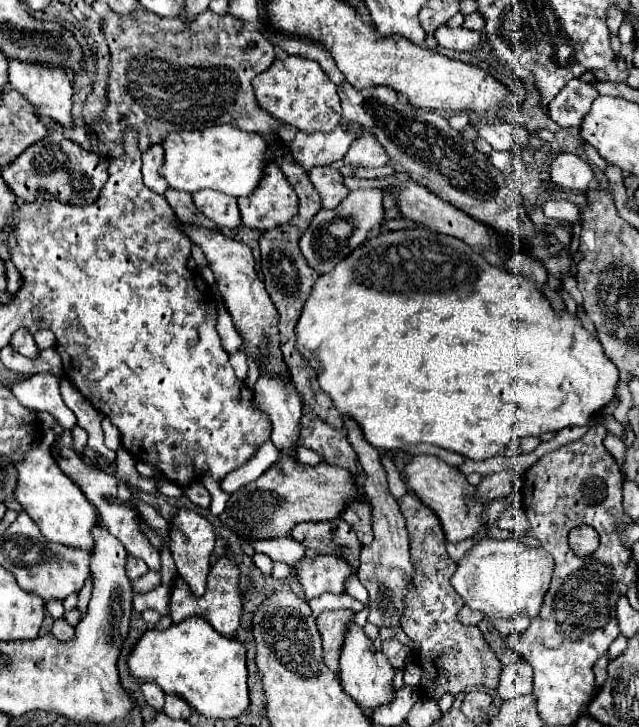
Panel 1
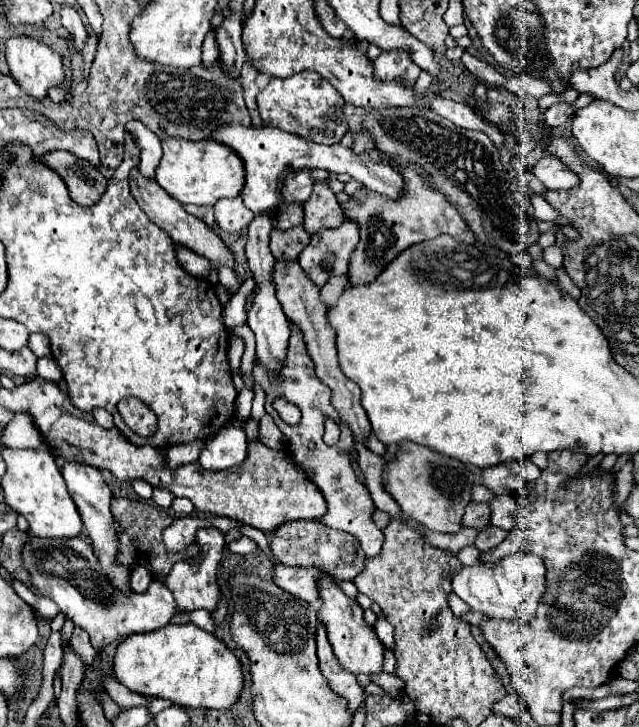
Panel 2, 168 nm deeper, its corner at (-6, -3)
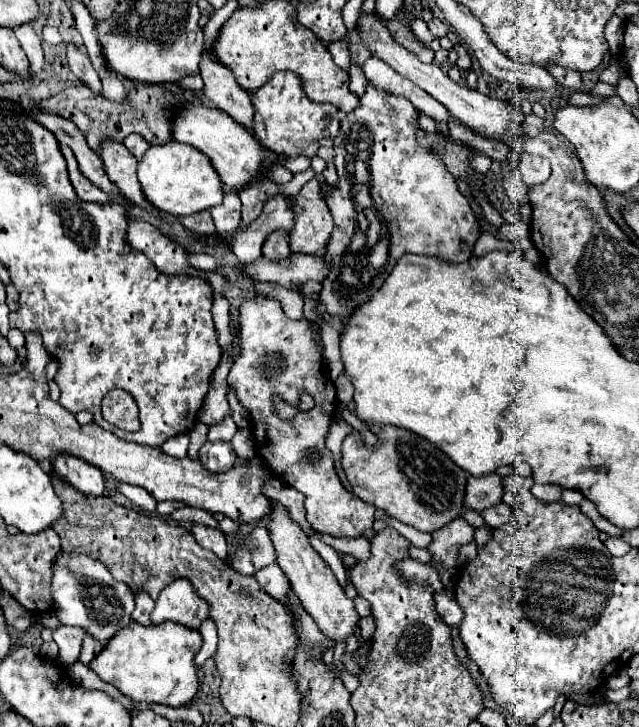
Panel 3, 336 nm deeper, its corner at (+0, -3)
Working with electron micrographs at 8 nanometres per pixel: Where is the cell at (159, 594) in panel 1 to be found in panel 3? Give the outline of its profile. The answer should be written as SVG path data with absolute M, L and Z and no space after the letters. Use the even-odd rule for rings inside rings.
M59 551L59 557L55 557L51 573L53 573L51 577L53 613L59 617L61 623L83 627L93 639L105 645L115 633L119 633L133 621L131 617L135 609L133 589L127 583L115 581L103 563L81 553Z

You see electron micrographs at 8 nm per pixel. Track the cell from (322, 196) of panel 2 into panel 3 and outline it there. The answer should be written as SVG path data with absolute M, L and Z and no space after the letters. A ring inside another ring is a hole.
M309 181L295 197L295 227L291 231L291 251L321 253L333 231L331 213L319 197L319 181Z

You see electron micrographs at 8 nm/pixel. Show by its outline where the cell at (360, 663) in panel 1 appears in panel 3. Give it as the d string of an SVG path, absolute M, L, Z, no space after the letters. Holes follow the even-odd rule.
M273 503L273 511L267 519L267 529L271 533L271 541L277 551L277 565L289 577L291 589L299 597L303 609L311 613L321 633L327 633L327 637L331 637L333 643L345 643L349 637L355 635L359 615L355 611L353 601L345 595L343 587L335 579L331 567L319 557L319 553L311 547L309 537L303 533L303 529L295 521L289 519L287 511L279 503Z

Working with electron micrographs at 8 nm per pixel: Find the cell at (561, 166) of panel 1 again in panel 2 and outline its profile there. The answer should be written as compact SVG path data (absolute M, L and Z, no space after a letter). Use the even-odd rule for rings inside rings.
M543 155L531 171L547 189L573 189L577 185L577 175L549 155Z

